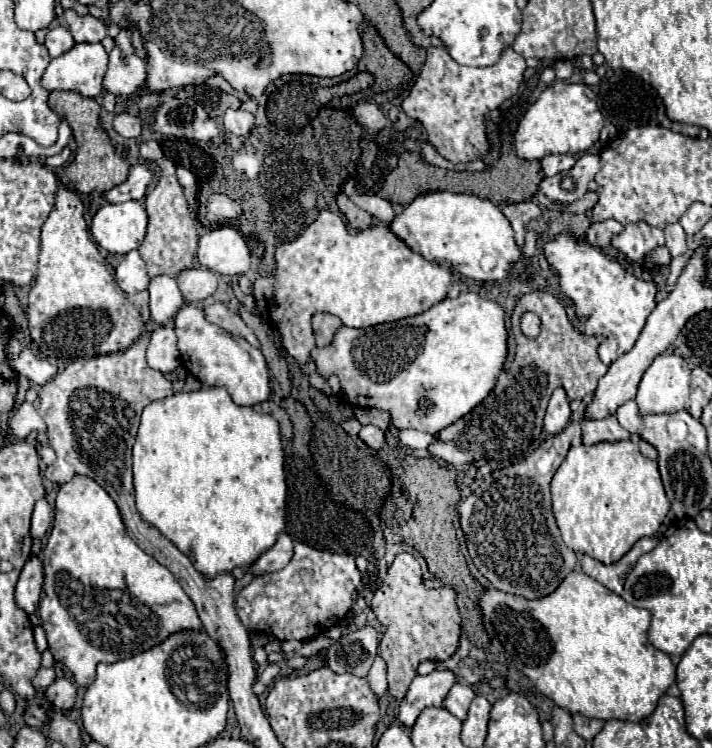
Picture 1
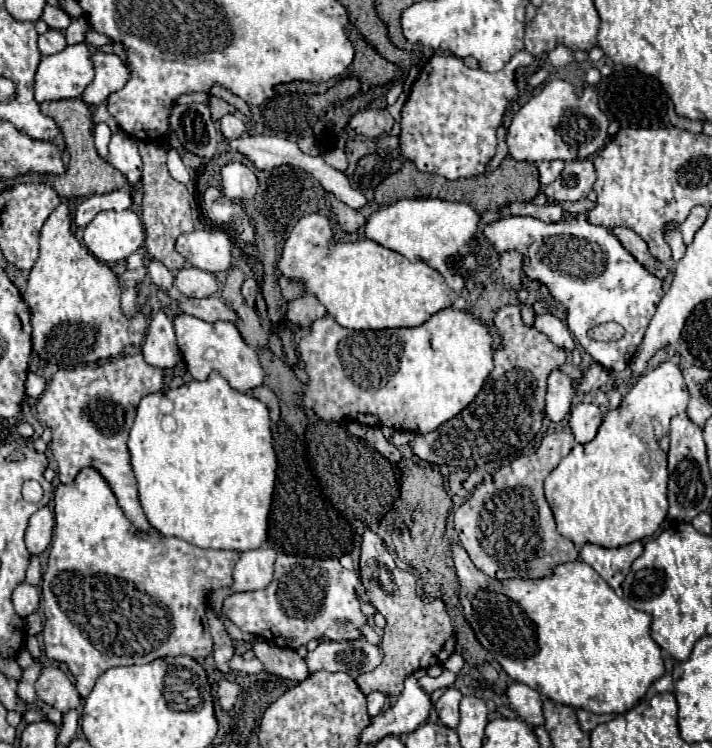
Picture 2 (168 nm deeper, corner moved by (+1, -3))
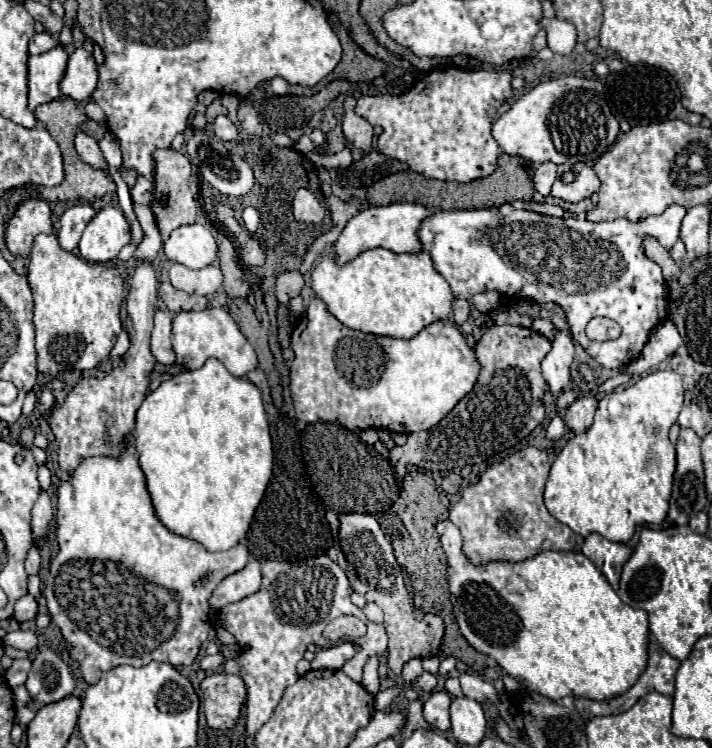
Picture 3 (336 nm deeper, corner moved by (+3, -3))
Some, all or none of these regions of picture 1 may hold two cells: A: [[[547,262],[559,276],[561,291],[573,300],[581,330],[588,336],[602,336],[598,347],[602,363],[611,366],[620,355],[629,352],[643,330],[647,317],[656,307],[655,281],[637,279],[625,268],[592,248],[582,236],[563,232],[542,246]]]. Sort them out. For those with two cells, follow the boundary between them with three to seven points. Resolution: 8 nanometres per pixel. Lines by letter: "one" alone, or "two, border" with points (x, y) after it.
A: one

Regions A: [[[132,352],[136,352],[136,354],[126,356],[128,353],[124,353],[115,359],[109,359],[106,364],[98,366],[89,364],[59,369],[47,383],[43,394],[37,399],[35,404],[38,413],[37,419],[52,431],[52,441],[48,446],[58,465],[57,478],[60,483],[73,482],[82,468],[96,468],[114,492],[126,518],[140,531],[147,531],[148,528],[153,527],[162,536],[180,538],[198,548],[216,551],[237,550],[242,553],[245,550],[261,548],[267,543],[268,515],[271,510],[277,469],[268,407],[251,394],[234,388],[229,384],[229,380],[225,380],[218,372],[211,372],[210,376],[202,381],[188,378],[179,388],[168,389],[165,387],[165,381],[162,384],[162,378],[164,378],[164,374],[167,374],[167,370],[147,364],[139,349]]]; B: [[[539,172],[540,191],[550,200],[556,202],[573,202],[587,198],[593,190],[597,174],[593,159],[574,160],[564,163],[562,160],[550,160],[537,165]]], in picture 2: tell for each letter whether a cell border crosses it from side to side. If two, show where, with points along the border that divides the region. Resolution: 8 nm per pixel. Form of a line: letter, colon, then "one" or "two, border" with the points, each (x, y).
A: two, border (165, 387), (147, 393), (137, 403), (126, 442), (139, 504), (151, 526)
B: two, border (565, 163), (558, 175), (542, 190)

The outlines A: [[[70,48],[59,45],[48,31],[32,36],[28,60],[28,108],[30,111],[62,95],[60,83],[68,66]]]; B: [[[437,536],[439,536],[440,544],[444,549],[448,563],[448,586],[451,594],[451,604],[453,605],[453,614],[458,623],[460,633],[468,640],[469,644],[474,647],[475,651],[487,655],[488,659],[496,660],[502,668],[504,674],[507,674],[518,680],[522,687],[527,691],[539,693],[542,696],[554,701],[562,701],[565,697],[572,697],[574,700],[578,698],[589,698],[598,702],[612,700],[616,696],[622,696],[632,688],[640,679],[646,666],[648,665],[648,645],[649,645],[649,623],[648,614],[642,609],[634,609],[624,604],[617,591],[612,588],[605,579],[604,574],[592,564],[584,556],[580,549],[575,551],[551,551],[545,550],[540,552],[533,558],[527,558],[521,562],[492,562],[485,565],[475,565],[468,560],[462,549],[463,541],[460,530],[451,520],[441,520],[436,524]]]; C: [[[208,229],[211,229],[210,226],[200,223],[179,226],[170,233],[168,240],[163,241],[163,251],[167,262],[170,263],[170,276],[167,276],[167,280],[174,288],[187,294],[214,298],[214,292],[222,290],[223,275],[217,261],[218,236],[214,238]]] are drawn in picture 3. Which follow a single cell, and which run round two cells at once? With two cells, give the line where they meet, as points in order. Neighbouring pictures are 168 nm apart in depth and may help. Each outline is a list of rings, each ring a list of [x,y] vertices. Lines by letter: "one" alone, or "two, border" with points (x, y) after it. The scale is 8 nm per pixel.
A: two, border (58, 45), (48, 51), (29, 55)
B: one
C: two, border (217, 262), (210, 263), (199, 269), (194, 269), (177, 262), (170, 263)

